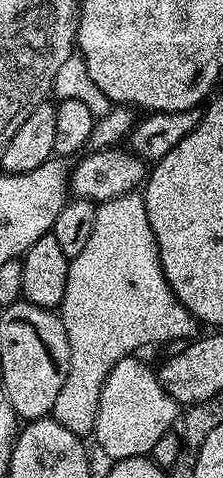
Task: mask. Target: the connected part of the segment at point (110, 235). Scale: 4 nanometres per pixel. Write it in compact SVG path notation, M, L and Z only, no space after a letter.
M139 193L123 194L97 205L90 240L86 240L86 248L82 248L82 252L78 252L78 256L68 263L66 296L58 307L58 313L64 321L70 344L70 368L66 372L66 384L62 384L58 400L54 400L51 417L62 424L62 428L70 428L70 432L81 436L95 431L100 393L106 376L110 376L118 360L135 355L140 352L136 350L143 346L159 347L170 340L191 339L197 333L196 319L176 299L176 293L162 272L158 244L146 216L146 204Z

